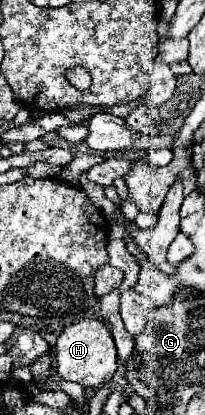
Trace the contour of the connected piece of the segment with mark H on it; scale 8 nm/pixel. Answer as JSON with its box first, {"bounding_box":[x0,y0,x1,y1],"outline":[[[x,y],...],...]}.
{"bounding_box":[56,319,116,389],"outline":[[[82,319],[64,329],[56,343],[56,359],[58,359],[58,375],[64,381],[80,383],[82,387],[100,389],[104,383],[112,381],[116,373],[116,347],[108,333],[108,327],[98,319]]]}

